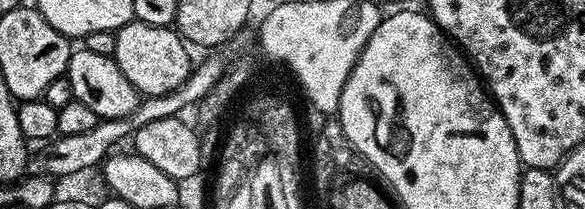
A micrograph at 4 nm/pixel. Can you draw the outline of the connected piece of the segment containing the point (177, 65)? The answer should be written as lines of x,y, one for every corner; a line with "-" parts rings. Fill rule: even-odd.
133,21
116,32
114,58
118,69
126,73
126,81
130,81
141,96
165,95
178,89
194,66
193,60
188,60
187,49
185,40
172,27
155,27

